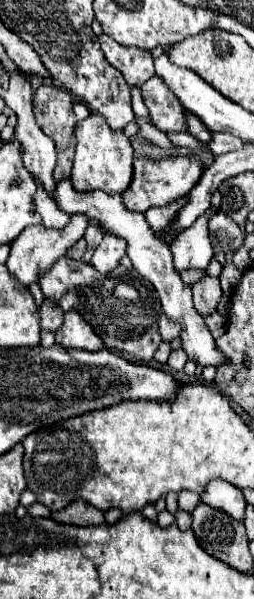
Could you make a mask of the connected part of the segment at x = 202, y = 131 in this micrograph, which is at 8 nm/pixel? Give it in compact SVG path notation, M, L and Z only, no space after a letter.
M188 113L188 121L190 121L190 133L192 133L196 139L200 139L202 143L210 143L210 141L212 141L212 133L208 131L208 127L206 127L196 115Z

